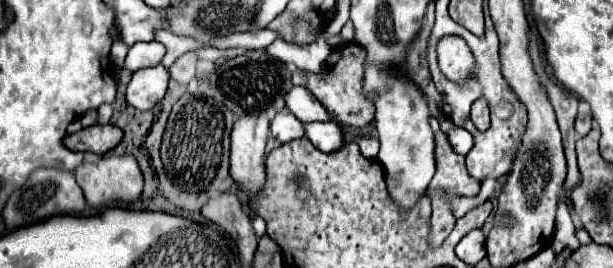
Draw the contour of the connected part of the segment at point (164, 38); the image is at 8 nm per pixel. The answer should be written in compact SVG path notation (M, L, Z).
M159 28L157 34L155 34L155 40L161 42L167 50L165 58L163 58L163 66L169 68L181 54L185 54L187 50L197 50L201 48L203 44L195 44L193 40L187 40L187 38L179 38L175 36L173 32L165 30L165 28Z

